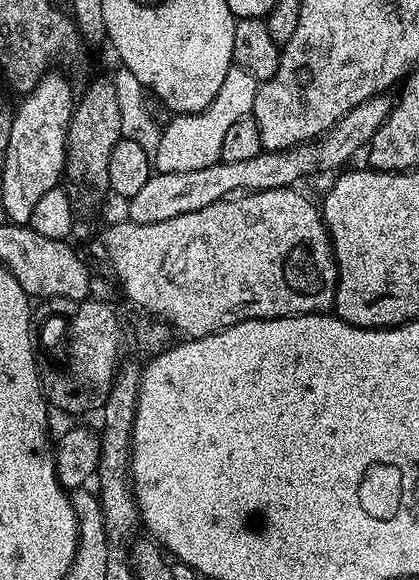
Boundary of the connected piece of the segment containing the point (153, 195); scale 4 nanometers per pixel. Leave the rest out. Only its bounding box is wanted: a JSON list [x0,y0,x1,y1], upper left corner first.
[127,95,393,224]

